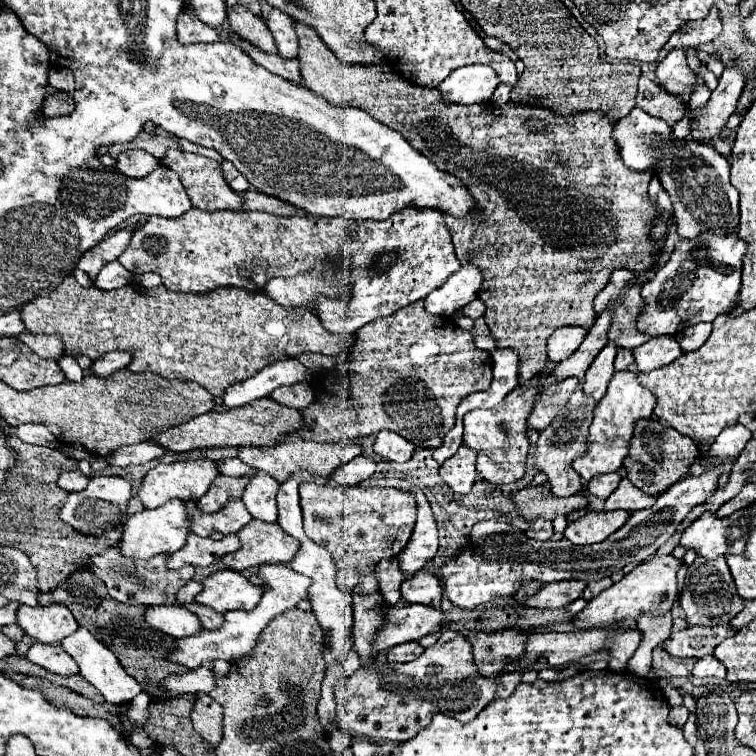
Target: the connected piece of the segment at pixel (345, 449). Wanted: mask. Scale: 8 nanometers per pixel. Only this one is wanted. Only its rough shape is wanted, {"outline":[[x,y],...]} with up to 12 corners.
{"outline":[[285,439],[239,447],[239,459],[279,483],[309,469],[321,479],[361,453],[353,441]]}

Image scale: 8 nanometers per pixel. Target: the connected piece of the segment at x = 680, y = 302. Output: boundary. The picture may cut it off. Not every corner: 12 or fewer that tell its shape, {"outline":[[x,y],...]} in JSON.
{"outline":[[681,239],[641,289],[639,331],[675,335],[735,309],[747,245]]}

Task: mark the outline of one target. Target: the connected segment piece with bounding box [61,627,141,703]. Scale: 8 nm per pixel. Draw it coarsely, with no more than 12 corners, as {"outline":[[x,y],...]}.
{"outline":[[79,627],[61,641],[81,675],[109,701],[129,703],[141,685],[115,653]]}

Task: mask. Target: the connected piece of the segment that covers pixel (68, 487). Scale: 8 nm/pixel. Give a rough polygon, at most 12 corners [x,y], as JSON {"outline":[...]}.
{"outline":[[77,471],[59,475],[59,487],[65,491],[83,491],[87,477]]}

